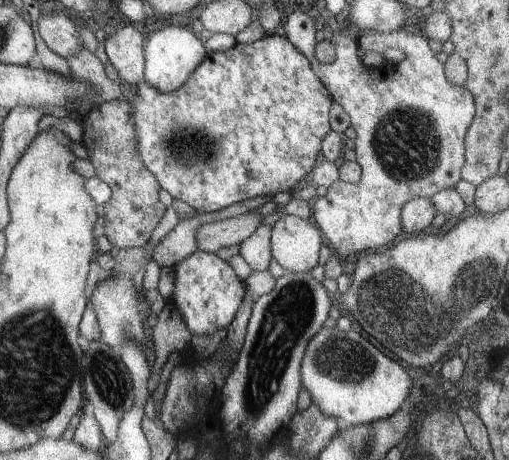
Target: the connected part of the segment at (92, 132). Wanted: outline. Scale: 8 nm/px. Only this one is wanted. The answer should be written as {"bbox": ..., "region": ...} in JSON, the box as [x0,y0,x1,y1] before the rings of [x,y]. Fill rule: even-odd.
{"bbox":[79,98,165,250],"region":[[[116,98],[93,105],[79,121],[82,128],[81,142],[87,154],[85,160],[93,167],[94,176],[110,190],[109,200],[102,204],[105,210],[103,236],[113,250],[143,247],[165,208],[159,202],[158,184],[138,159],[134,147],[134,128],[128,119],[126,101]]]}

